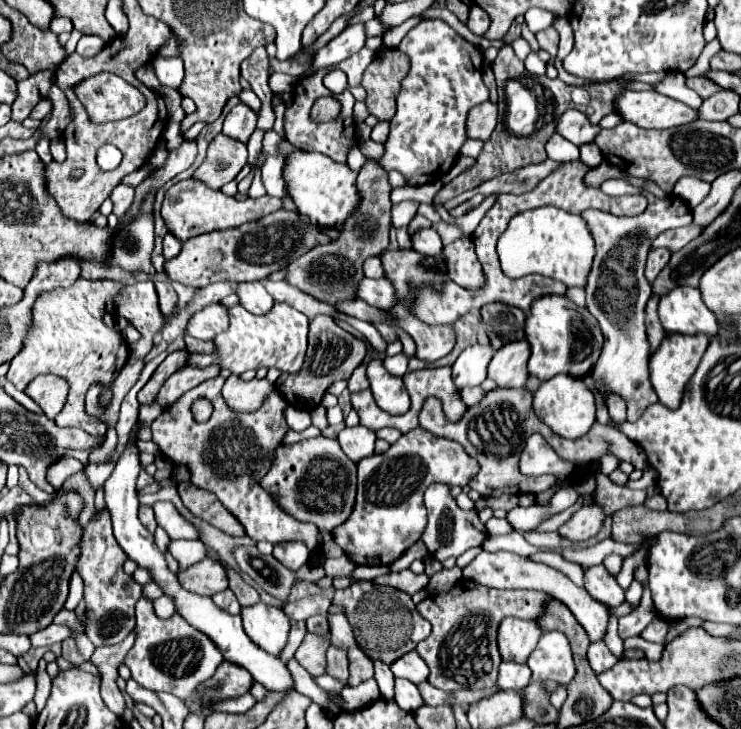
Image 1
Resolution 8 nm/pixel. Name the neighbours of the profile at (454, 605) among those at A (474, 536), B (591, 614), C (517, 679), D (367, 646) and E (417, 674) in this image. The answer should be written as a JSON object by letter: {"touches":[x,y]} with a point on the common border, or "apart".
{"A":"apart","B":{"touches":[508,589]},"C":{"touches":[497,672]},"D":{"touches":[429,624]},"E":{"touches":[425,662]}}

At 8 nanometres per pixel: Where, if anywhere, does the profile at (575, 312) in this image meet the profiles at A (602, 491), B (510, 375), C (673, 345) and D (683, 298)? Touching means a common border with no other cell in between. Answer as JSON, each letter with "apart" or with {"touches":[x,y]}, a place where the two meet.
{"A":"apart","B":{"touches":[529,356]},"C":"apart","D":"apart"}

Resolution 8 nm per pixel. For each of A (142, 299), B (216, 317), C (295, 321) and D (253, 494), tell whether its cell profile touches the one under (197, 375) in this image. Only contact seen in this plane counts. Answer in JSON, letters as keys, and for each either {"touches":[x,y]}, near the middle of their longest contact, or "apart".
{"A":"apart","B":"apart","C":{"touches":[203,366]},"D":{"touches":[191,388]}}

